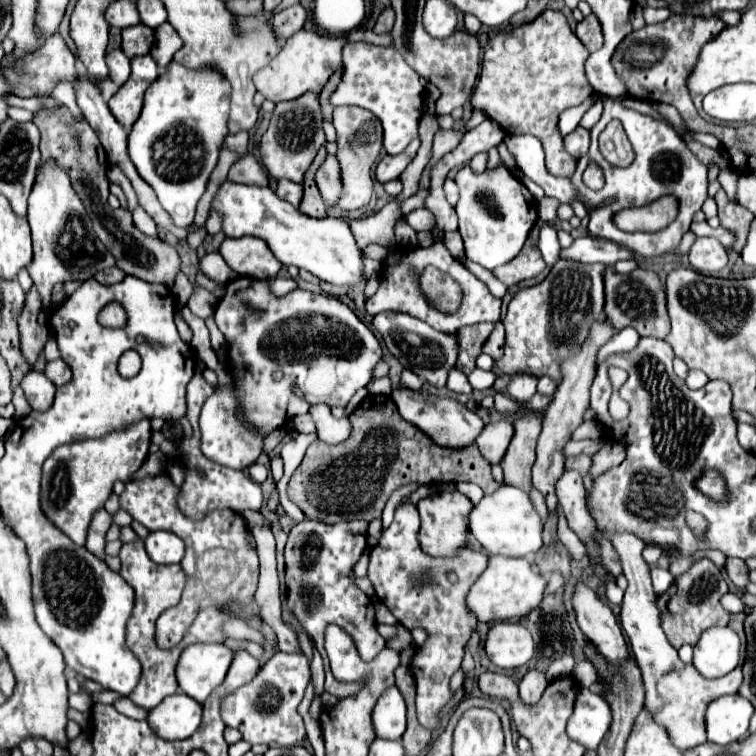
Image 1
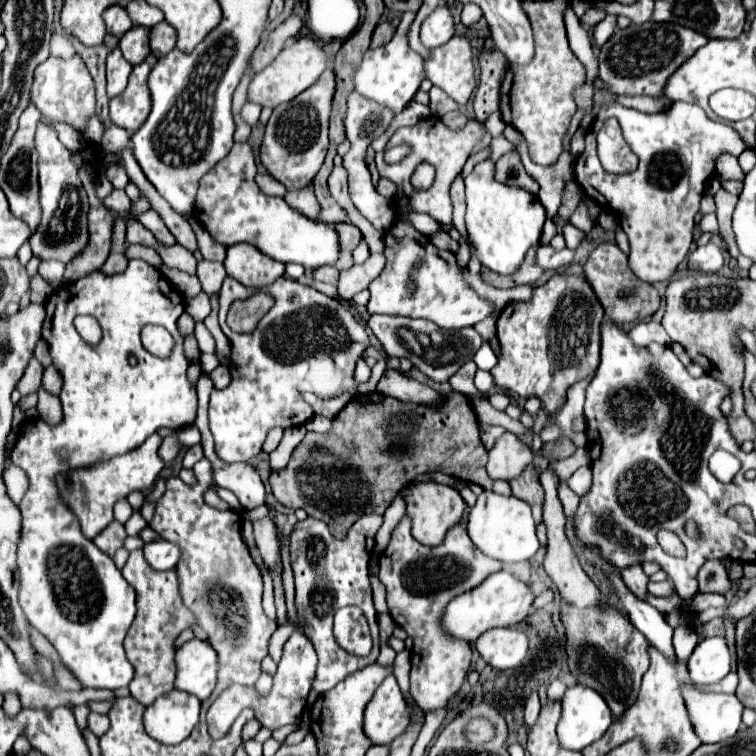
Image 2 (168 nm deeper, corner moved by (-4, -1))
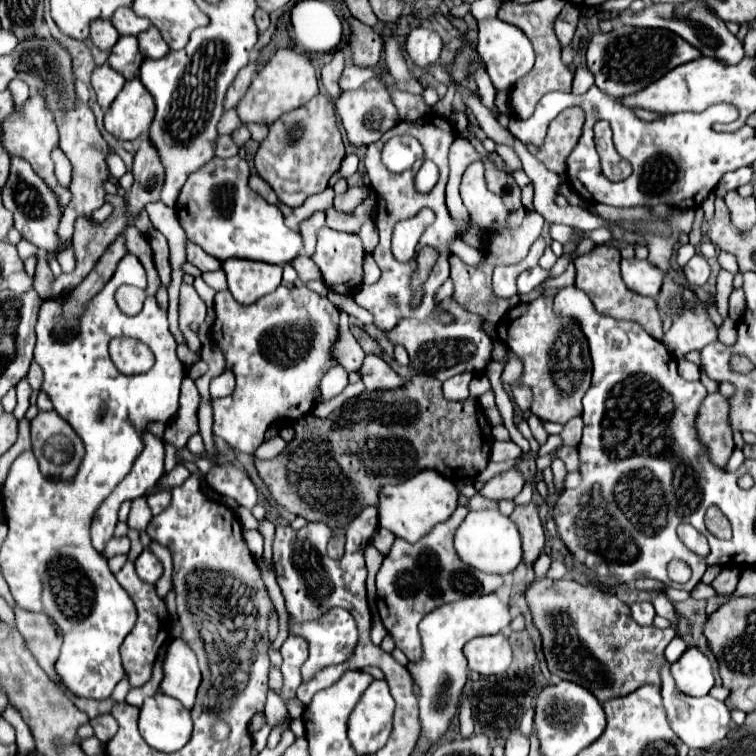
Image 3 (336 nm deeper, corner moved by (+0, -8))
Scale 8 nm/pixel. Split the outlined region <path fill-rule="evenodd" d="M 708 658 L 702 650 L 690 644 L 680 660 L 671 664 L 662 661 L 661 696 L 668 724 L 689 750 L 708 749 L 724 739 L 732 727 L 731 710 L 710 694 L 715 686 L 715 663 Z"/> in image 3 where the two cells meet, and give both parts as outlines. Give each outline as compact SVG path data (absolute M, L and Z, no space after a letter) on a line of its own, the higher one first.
M690 644L681 659L670 664L676 690L689 697L709 695L715 686L715 663L699 648Z
M662 661L661 681L661 696L668 724L670 724L677 738L680 738L681 742L689 747L689 750L708 749L708 747L714 745L714 743L719 743L721 739L726 737L729 728L732 727L732 722L731 710L728 710L724 702L718 701L710 693L700 698L689 697L689 695L680 693L676 690L670 672L670 663L667 663L667 661Z

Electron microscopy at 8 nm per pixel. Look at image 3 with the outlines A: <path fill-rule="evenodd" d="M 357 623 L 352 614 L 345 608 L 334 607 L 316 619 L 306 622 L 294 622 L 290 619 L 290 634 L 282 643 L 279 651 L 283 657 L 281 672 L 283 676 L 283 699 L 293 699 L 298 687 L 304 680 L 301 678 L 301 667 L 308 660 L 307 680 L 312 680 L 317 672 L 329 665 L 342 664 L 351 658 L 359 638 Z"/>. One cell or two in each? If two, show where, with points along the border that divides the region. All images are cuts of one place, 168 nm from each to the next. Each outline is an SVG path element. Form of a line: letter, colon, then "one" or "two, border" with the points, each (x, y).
A: two, border (290, 634), (298, 633), (307, 642), (308, 659)

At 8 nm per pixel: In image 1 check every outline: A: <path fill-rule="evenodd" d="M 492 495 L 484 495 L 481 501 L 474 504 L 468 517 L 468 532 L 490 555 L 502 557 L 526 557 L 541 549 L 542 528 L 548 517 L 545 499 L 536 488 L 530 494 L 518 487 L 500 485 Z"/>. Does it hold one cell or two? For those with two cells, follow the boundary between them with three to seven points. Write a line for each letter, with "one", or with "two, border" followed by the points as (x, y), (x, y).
A: two, border (529, 494), (531, 505), (542, 522)

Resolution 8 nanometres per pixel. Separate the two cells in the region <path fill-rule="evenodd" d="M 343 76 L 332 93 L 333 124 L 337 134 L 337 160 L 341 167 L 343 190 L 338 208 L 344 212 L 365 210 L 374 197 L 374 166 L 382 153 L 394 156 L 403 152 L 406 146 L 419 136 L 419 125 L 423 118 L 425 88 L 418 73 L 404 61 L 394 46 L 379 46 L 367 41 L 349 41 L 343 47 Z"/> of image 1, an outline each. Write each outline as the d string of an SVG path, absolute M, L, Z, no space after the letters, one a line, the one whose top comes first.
M363 40L344 44L342 70L340 84L331 96L332 106L357 106L374 113L383 127L384 153L399 155L412 139L419 136L426 95L418 73L394 46L379 46Z
M338 106L333 110L333 124L337 134L337 160L341 167L343 190L338 208L344 212L365 210L374 197L374 166L384 153L384 134L380 119L367 109L357 106Z

